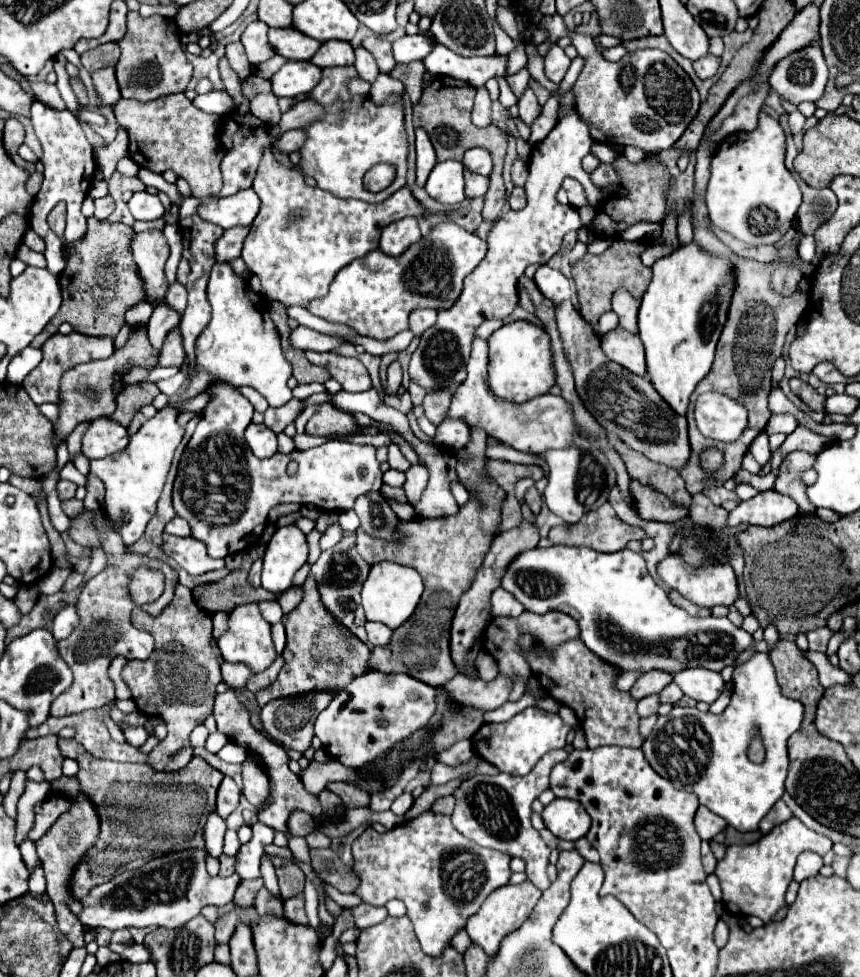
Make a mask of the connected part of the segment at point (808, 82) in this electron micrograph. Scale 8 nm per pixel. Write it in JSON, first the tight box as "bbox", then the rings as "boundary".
{"bbox":[771,46,827,104],"boundary":[[[807,46],[791,56],[783,58],[773,74],[771,88],[791,104],[817,102],[823,96],[827,84],[827,64],[819,46]]]}

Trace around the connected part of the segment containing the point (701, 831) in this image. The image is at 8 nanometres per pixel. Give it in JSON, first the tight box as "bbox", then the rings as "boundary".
{"bbox":[695,806,727,840],"boundary":[[[699,806],[697,814],[695,814],[695,830],[701,836],[701,840],[711,840],[715,834],[723,832],[725,826],[727,826],[727,822],[721,816],[715,816],[705,806]]]}

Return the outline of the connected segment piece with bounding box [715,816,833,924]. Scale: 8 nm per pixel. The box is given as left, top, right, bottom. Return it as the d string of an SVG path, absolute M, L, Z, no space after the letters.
M795 816L787 822L777 824L767 836L759 838L753 844L729 846L725 858L717 862L715 870L715 876L721 882L725 908L729 912L735 912L735 916L757 916L765 924L769 924L773 914L785 906L785 892L789 882L793 880L795 858L805 850L825 856L831 850L831 846L833 842L827 836L807 828Z

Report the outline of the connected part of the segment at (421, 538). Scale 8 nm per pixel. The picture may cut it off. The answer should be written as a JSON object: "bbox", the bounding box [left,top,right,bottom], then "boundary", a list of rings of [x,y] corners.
{"bbox":[357,428,505,688],"boundary":[[[473,428],[471,444],[463,452],[456,453],[458,480],[471,492],[475,492],[475,498],[471,498],[465,506],[461,506],[455,516],[439,520],[415,518],[411,522],[401,522],[403,532],[407,532],[407,540],[403,540],[403,544],[375,540],[367,536],[361,528],[357,530],[357,550],[367,564],[391,560],[403,566],[411,566],[421,574],[425,582],[425,592],[411,618],[403,622],[397,630],[393,630],[393,638],[387,646],[371,650],[369,658],[371,670],[387,674],[399,674],[399,672],[409,674],[435,688],[441,688],[443,684],[447,684],[447,680],[451,680],[457,674],[457,668],[449,652],[451,620],[461,594],[471,586],[475,572],[483,562],[483,556],[489,552],[497,524],[501,520],[501,502],[505,498],[505,492],[499,490],[499,486],[493,484],[487,476],[485,446],[487,446],[487,434],[479,432],[479,428]]]}

